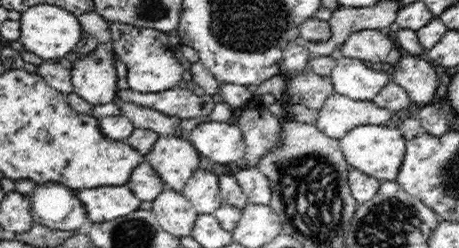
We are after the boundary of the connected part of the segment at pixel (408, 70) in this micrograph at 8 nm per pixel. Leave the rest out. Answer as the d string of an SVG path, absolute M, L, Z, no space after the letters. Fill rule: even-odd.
M404 54L393 65L392 80L402 86L415 104L425 105L435 96L439 88L437 67L419 60L415 55Z

